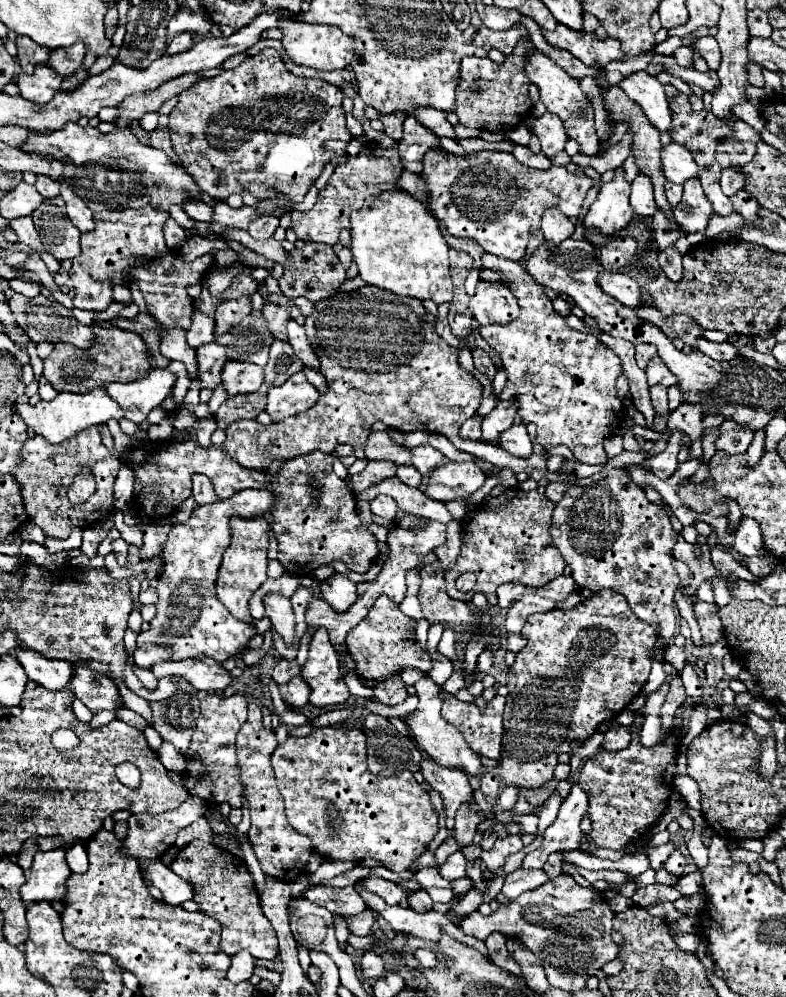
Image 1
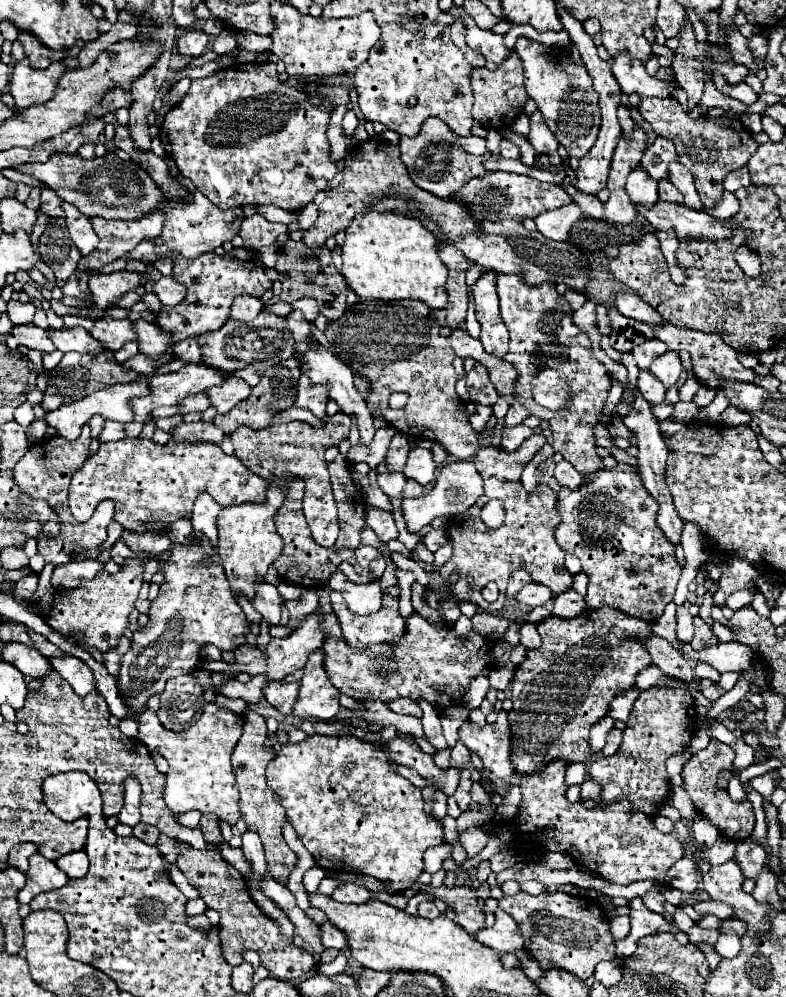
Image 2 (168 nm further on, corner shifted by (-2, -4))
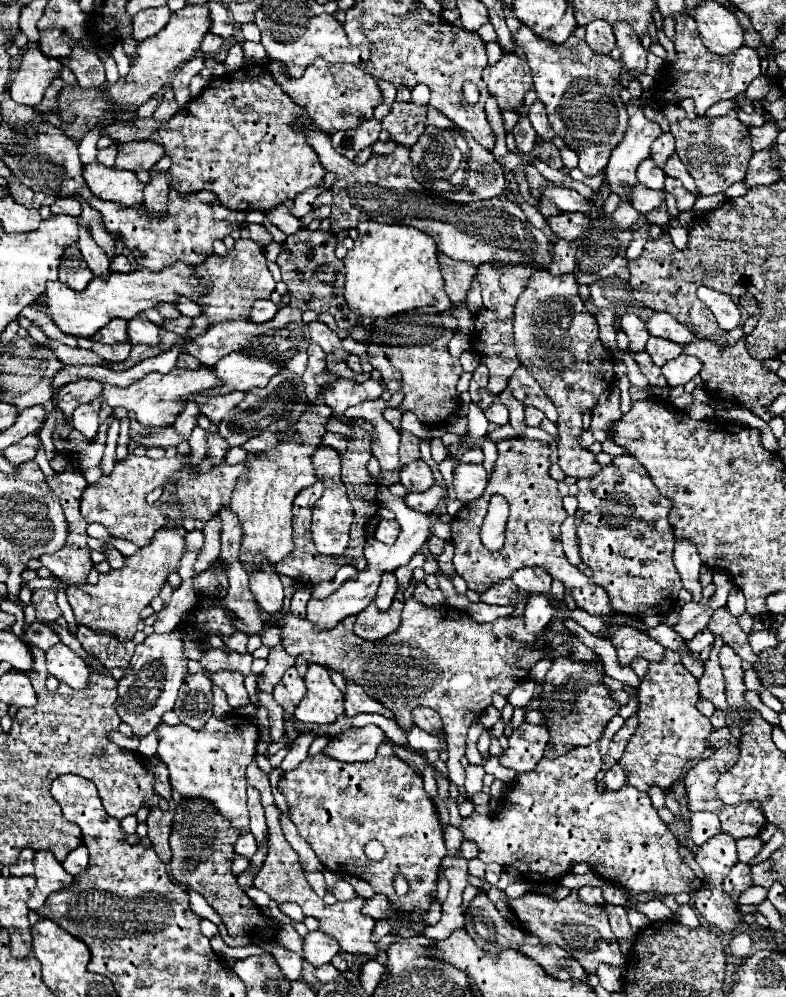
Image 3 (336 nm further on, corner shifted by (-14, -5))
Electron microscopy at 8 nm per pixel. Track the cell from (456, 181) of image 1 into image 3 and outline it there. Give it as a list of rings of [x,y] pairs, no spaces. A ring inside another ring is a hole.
[[[545,186],[541,190],[541,198],[551,200],[563,212],[585,212],[589,206],[587,200],[579,196],[579,192],[563,186]]]

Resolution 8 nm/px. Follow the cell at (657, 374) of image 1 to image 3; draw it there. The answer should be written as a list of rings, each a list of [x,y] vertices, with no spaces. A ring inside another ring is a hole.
[[[681,354],[679,358],[669,360],[661,370],[663,370],[663,376],[667,378],[669,386],[683,386],[683,384],[687,384],[693,376],[699,374],[701,362],[699,362],[695,356]]]

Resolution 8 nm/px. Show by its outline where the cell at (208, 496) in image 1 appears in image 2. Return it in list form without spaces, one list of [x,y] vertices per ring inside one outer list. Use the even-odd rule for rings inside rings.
[[[203,493],[199,495],[199,499],[195,501],[193,507],[193,529],[199,529],[211,543],[211,547],[217,547],[217,513],[221,511],[219,503],[215,503],[215,499],[211,499],[211,495]]]

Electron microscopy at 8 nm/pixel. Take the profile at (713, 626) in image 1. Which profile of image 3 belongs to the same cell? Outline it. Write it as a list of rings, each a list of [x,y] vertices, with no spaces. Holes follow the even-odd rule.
[[[707,628],[701,630],[693,640],[689,640],[689,648],[697,660],[707,660],[711,654],[711,648],[713,648],[711,632],[707,632]]]

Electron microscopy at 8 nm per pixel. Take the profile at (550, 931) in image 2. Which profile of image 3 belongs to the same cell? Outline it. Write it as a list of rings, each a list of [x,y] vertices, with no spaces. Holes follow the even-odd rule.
[[[491,886],[487,890],[487,895],[493,903],[499,899],[505,899],[525,930],[539,936],[539,940],[543,940],[543,944],[557,944],[563,950],[571,952],[573,958],[579,960],[579,964],[587,970],[587,974],[595,974],[597,966],[603,962],[611,964],[611,966],[625,962],[625,958],[619,950],[619,942],[617,942],[615,934],[611,932],[607,912],[601,906],[589,906],[589,904],[579,902],[577,892],[571,892],[563,900],[553,900],[545,894],[531,894],[531,892],[523,894],[519,898],[510,899],[496,886]]]

